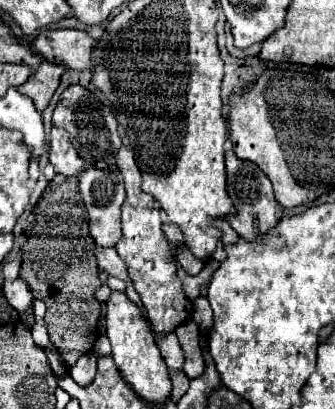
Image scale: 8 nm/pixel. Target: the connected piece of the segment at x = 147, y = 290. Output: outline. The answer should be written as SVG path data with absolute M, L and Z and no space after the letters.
M131 147L119 149L117 165L125 177L127 197L125 197L125 203L121 209L123 211L121 213L123 237L119 239L115 249L121 255L121 259L125 259L125 263L129 265L129 279L131 279L135 291L141 295L145 309L149 311L149 321L151 321L155 333L171 333L171 331L175 331L177 325L185 323L191 317L193 305L181 289L181 281L177 277L177 265L171 255L173 247L163 237L161 217L159 217L159 209L155 209L155 199L141 191L141 173L133 159Z

